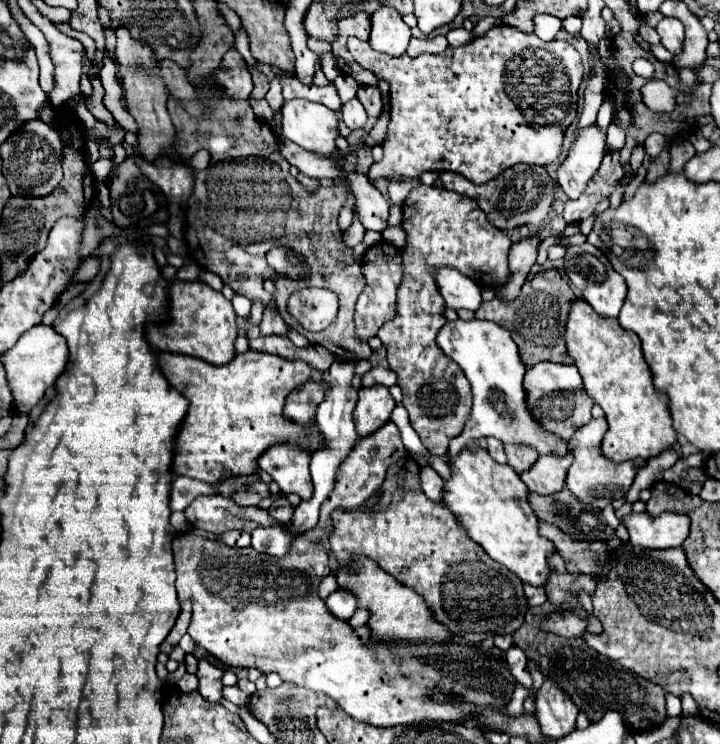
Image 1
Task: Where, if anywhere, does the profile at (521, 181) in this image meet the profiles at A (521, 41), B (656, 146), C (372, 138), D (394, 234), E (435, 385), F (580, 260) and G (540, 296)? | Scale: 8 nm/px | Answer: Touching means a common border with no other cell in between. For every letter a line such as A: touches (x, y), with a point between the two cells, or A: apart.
A: touches (492, 178)
B: apart
C: apart
D: apart
E: touches (478, 205)
F: apart
G: apart

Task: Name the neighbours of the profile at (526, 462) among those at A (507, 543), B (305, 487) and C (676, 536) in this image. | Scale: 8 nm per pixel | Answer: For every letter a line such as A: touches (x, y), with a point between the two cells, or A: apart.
A: touches (512, 468)
B: apart
C: apart

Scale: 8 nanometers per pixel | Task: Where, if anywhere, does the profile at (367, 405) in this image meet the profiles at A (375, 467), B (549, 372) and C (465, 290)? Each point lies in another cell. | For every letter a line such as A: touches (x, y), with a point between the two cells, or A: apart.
A: touches (376, 430)
B: apart
C: apart

